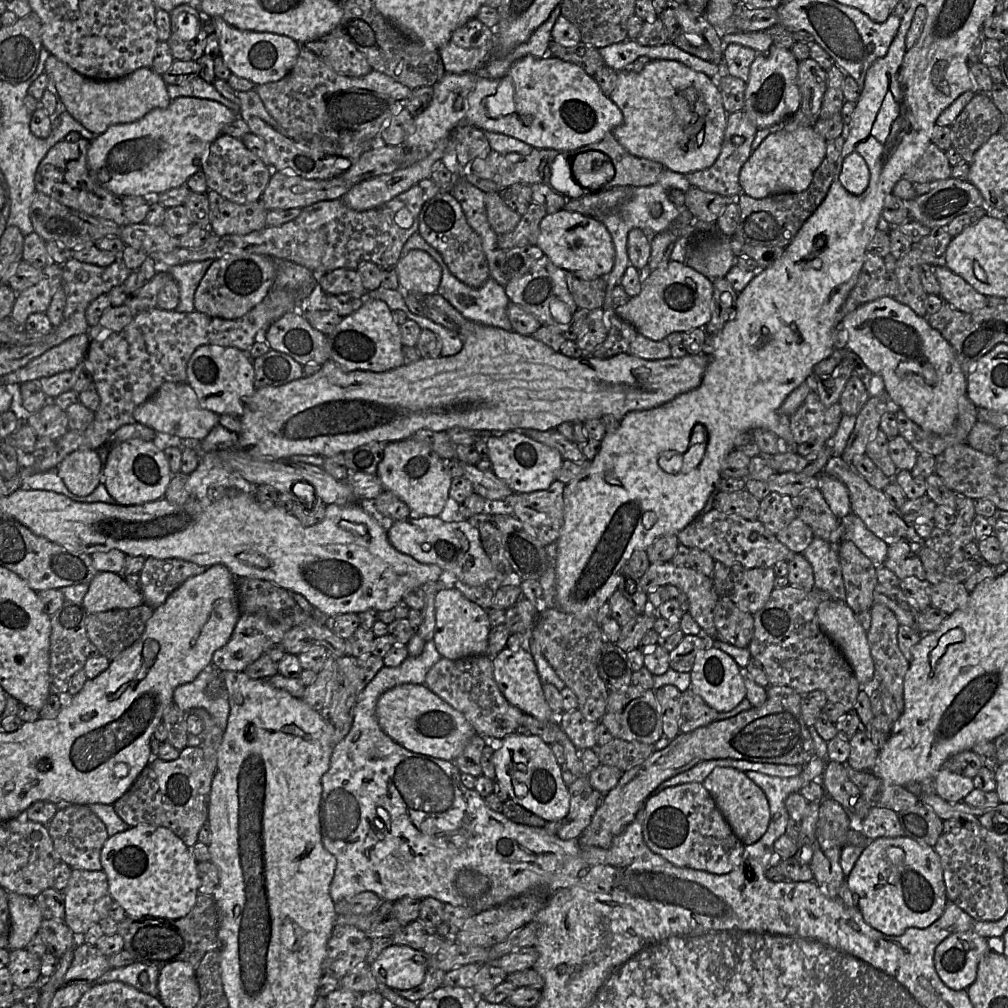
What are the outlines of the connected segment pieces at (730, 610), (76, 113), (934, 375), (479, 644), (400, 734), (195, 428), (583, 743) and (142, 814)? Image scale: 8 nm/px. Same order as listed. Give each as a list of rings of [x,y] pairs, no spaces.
[[[719,598],[714,608],[716,640],[738,648],[748,647],[753,636],[754,617],[728,598]]]
[[[50,55],[46,59],[44,73],[53,84],[65,110],[97,136],[113,125],[138,121],[155,108],[167,108],[172,101],[162,76],[151,68],[137,69],[121,79],[100,81],[81,75]]]
[[[886,295],[847,314],[842,320],[842,326],[848,334],[847,348],[862,360],[872,374],[882,377],[885,392],[910,420],[928,432],[940,435],[951,432],[961,399],[966,395],[966,374],[951,345],[928,323],[927,318],[918,316],[910,307]]]
[[[456,588],[443,589],[435,597],[436,628],[433,642],[441,658],[456,660],[473,655],[487,654],[491,629],[488,610],[468,600]]]
[[[402,684],[384,692],[376,704],[382,731],[405,749],[433,758],[453,761],[476,731],[464,715],[424,684]]]
[[[164,383],[157,392],[133,413],[136,422],[152,428],[160,435],[160,444],[165,445],[168,437],[203,440],[219,424],[220,415],[200,406],[197,395],[187,383]]]
[[[579,710],[563,712],[555,720],[579,751],[596,747],[596,729],[599,721],[586,718]]]
[[[187,746],[179,751],[179,757],[172,761],[152,758],[130,789],[113,804],[113,808],[129,827],[142,824],[163,826],[192,848],[198,842],[201,827],[208,821],[213,779],[200,746]]]

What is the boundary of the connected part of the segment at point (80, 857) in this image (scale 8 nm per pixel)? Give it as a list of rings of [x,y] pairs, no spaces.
[[[66,805],[58,809],[47,824],[54,848],[60,860],[72,869],[101,871],[101,849],[109,838],[105,824],[86,805]]]

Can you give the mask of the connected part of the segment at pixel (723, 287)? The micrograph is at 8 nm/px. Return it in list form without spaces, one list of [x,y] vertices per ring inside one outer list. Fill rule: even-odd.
[[[725,278],[711,281],[713,281],[711,319],[704,330],[708,335],[715,335],[734,317],[738,293]]]

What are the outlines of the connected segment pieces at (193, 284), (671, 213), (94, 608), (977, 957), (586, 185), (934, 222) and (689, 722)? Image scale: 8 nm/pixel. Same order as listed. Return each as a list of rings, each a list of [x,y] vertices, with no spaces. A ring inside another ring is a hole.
[[[208,259],[174,266],[159,264],[161,271],[169,273],[178,284],[180,300],[175,311],[181,313],[190,313],[195,311],[195,291],[201,279],[213,262],[214,259]]]
[[[664,170],[659,180],[645,187],[635,187],[632,197],[620,206],[614,213],[606,215],[600,221],[609,231],[615,248],[615,264],[609,275],[601,277],[606,279],[606,294],[602,308],[604,310],[614,310],[612,292],[616,286],[619,286],[626,269],[631,265],[627,253],[628,233],[632,229],[644,230],[648,237],[655,237],[659,233],[668,229],[671,223],[678,218],[680,210],[669,200],[668,192],[671,189],[679,189],[687,192],[691,187],[686,176],[681,173]]]
[[[98,572],[88,584],[82,605],[89,613],[135,608],[143,604],[140,591],[134,590],[116,573]]]
[[[964,933],[945,938],[934,953],[934,966],[941,981],[952,990],[967,990],[977,977],[979,962],[999,940]]]
[[[590,151],[574,157],[570,173],[582,189],[593,190],[607,184],[613,178],[614,167],[608,156]]]
[[[949,178],[916,184],[916,197],[906,202],[909,216],[930,229],[947,226],[954,218],[976,208],[984,207],[980,191],[968,180]]]
[[[687,689],[681,696],[681,713],[679,717],[680,732],[690,733],[700,727],[716,721],[718,712],[709,707],[704,700]]]

